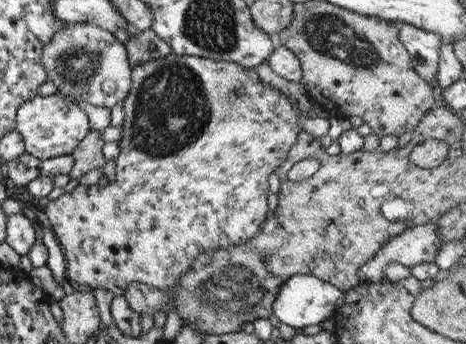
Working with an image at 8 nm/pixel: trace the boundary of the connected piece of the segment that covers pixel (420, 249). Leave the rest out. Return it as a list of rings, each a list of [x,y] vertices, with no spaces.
[[[434,221],[412,226],[394,236],[376,252],[370,260],[366,260],[358,269],[358,278],[368,282],[382,280],[382,269],[390,262],[398,262],[402,266],[411,267],[418,263],[433,261],[438,248],[442,244],[436,235],[438,227]]]

